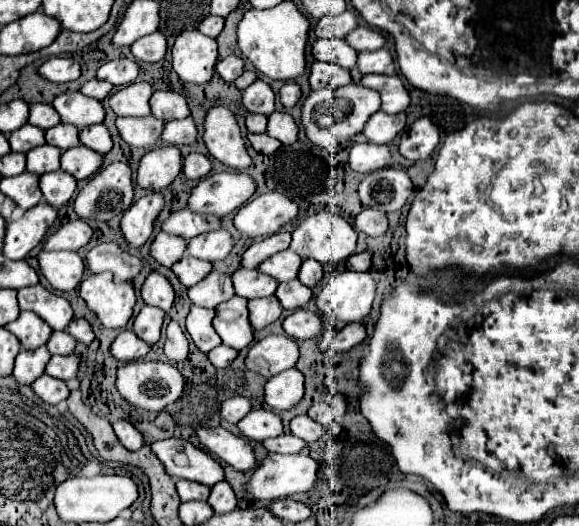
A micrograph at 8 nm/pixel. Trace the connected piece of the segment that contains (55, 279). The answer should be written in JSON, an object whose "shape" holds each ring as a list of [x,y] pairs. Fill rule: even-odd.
{"shape":[[[62,250],[62,252],[40,252],[38,254],[40,270],[52,284],[52,288],[68,292],[74,290],[84,276],[84,260],[78,252]]]}

